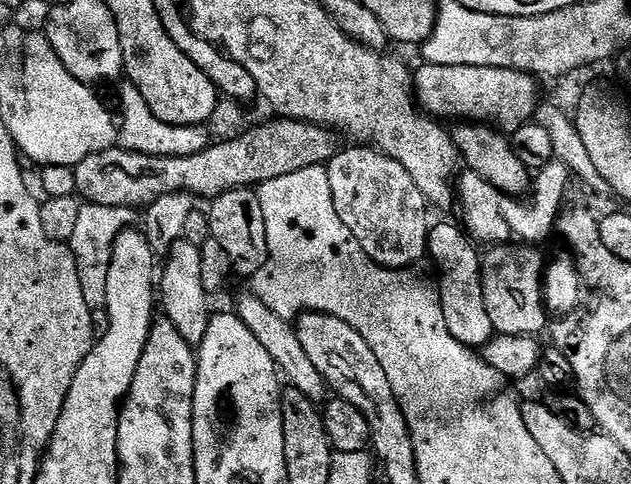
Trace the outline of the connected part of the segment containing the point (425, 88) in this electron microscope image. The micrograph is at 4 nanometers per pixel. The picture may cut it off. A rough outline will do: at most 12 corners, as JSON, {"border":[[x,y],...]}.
{"border":[[419,64],[421,112],[512,135],[540,105],[533,73]]}

